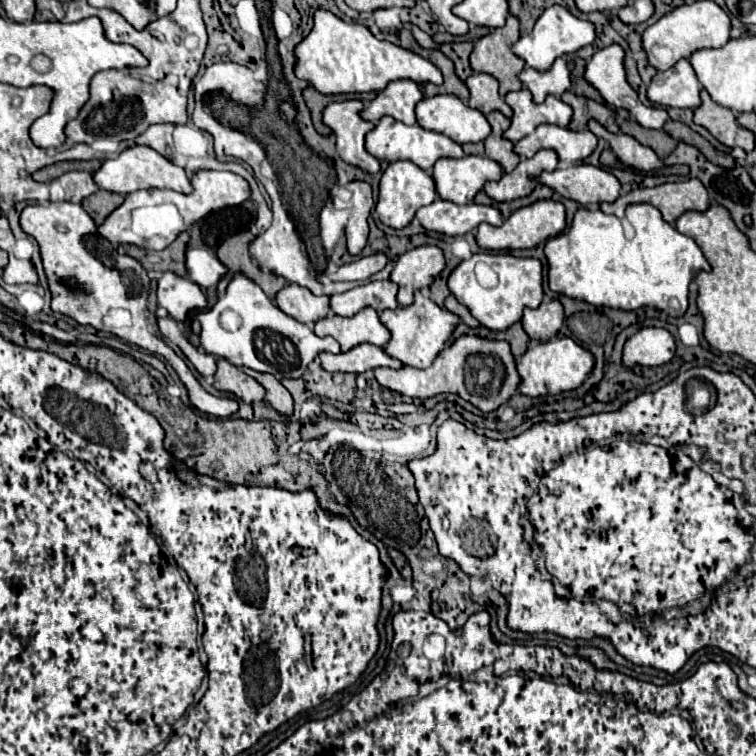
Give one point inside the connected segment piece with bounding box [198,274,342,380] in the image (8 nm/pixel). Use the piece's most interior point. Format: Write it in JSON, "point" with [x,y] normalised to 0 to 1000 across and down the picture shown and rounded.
{"point":[356,451]}

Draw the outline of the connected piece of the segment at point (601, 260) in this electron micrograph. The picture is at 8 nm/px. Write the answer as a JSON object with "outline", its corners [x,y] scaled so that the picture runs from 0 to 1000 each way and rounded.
{"outline":[[[833,270],[825,288],[799,283],[796,278],[765,275],[754,304],[728,315],[722,320],[720,336],[728,349],[725,373],[730,386],[746,389],[757,397],[817,410],[844,410],[852,405],[881,410],[884,397],[894,394],[905,415],[910,407],[910,376],[923,360],[939,357],[939,349],[934,347],[923,323],[913,312],[899,310],[892,299],[886,299],[876,288],[873,278],[862,270]]]}

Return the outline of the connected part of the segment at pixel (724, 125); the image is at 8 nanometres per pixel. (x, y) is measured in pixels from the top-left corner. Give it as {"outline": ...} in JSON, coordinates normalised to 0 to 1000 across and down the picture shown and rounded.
{"outline":[[[934,119],[926,122],[926,130],[929,140],[918,146],[918,164],[931,167],[950,188],[955,188],[963,196],[979,193],[987,201],[992,201],[997,196],[997,177],[979,169],[968,146],[950,140]]]}

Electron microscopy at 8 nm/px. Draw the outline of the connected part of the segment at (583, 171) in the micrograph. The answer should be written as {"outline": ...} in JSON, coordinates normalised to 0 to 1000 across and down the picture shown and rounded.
{"outline":[[[780,217],[717,228],[714,241],[770,272],[812,267],[820,259],[820,241],[807,228]]]}

